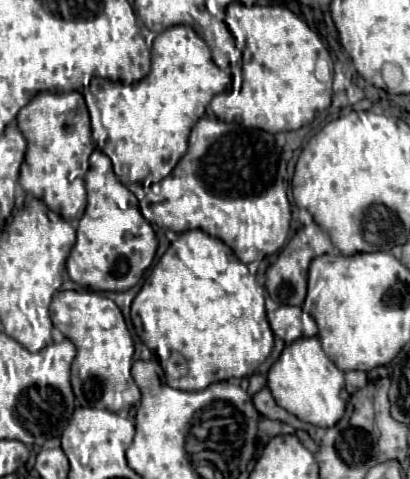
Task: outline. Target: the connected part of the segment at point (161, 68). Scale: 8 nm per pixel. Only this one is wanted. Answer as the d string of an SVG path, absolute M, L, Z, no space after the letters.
M170 26L154 38L154 46L151 47L150 74L146 78L130 86L122 86L120 82L106 82L108 86L102 88L104 98L91 95L88 88L83 92L85 103L90 104L92 138L98 150L112 160L114 174L124 186L142 182L148 176L160 182L172 172L176 162L186 154L190 130L204 116L212 96L223 92L230 82L230 75L214 64L208 44L192 30L192 26Z

